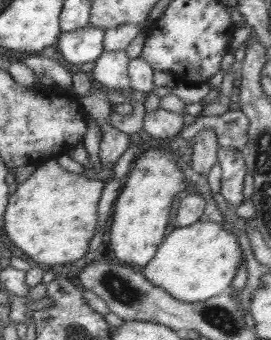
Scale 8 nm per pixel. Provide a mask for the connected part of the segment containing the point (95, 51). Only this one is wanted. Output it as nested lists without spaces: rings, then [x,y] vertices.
[[[90,24],[63,32],[57,40],[57,54],[74,67],[84,63],[93,64],[104,53],[104,28],[98,28]]]

